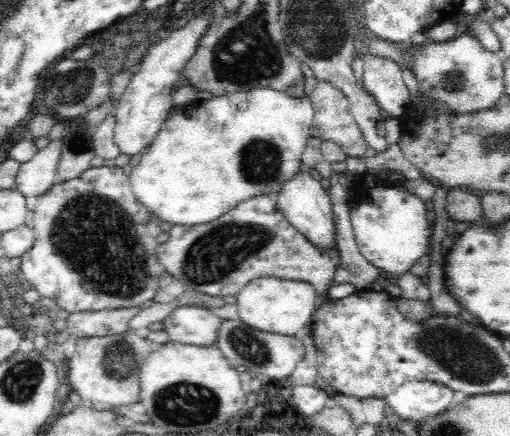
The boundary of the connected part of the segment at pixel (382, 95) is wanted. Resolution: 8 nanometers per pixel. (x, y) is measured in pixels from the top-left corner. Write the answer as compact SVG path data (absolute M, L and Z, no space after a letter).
M366 54L362 59L362 87L388 113L389 120L396 120L406 111L406 103L410 103L410 92L402 79L400 66L372 54Z

